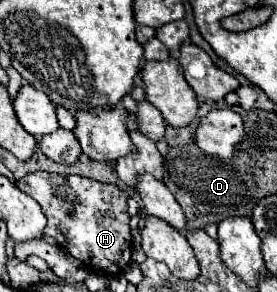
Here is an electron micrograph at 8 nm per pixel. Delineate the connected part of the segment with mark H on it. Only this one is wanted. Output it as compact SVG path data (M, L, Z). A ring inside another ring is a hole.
M34 172L24 176L18 182L18 188L34 200L38 200L38 204L42 206L48 218L46 236L56 238L58 244L70 256L84 262L88 270L114 276L120 274L130 262L132 236L128 226L130 216L126 212L126 192L118 190L112 184L102 184L84 176L58 176L48 172ZM70 210L74 212L68 214Z

